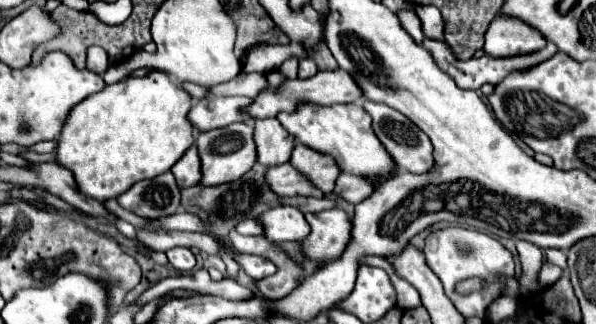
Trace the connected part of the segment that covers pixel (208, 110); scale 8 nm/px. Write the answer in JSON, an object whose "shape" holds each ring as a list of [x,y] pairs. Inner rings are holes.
{"shape":[[[207,96],[191,108],[189,120],[199,132],[221,128],[233,122],[253,122],[253,118],[245,112],[245,108],[251,104],[253,100],[245,96]]]}

